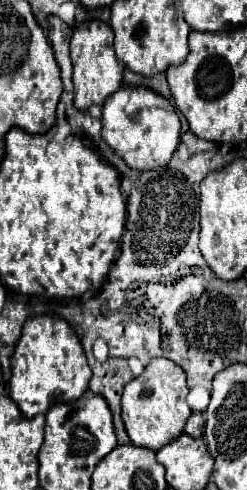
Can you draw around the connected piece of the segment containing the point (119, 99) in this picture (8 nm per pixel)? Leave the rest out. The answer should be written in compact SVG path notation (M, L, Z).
M121 86L103 104L103 140L113 148L117 156L133 170L157 170L163 168L179 146L179 116L173 106L159 94L143 86Z

